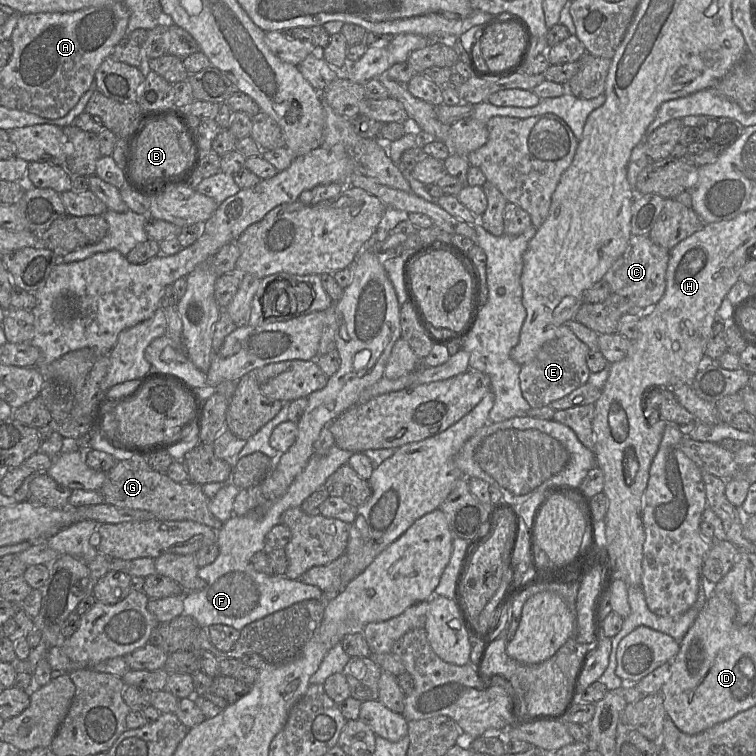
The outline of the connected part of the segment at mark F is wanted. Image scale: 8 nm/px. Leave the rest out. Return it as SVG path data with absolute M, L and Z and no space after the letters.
M337 445L325 455L312 455L305 469L296 477L286 493L268 509L262 518L233 515L217 530L219 554L215 561L198 569L198 577L205 582L201 590L186 592L183 614L194 618L199 627L208 628L214 624L228 625L242 630L247 624L264 618L294 603L322 599L322 591L300 579L290 579L286 575L266 575L254 569L251 557L265 549L265 537L288 509L300 507L314 491L323 488L325 481L342 465L348 464L354 452Z

